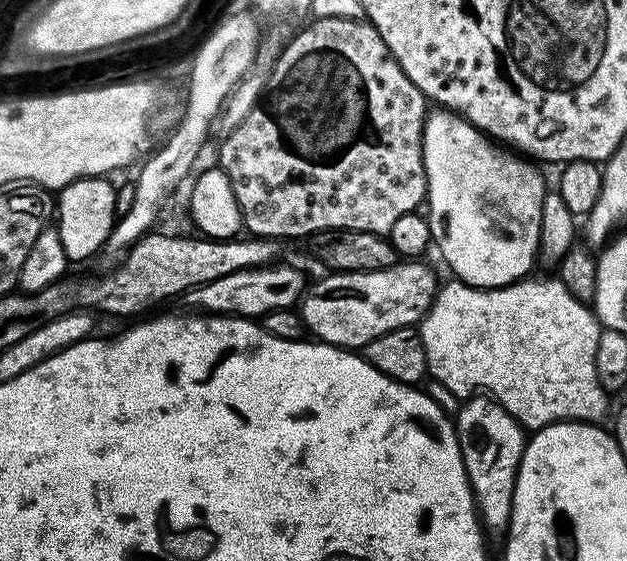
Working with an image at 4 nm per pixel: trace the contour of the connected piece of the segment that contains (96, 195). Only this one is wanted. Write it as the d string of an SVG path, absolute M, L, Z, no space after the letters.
M105 178L73 180L60 189L56 197L55 227L63 242L63 250L71 262L85 260L97 251L100 253L113 232L114 223L118 219L115 210L117 188L109 185L107 181Z

